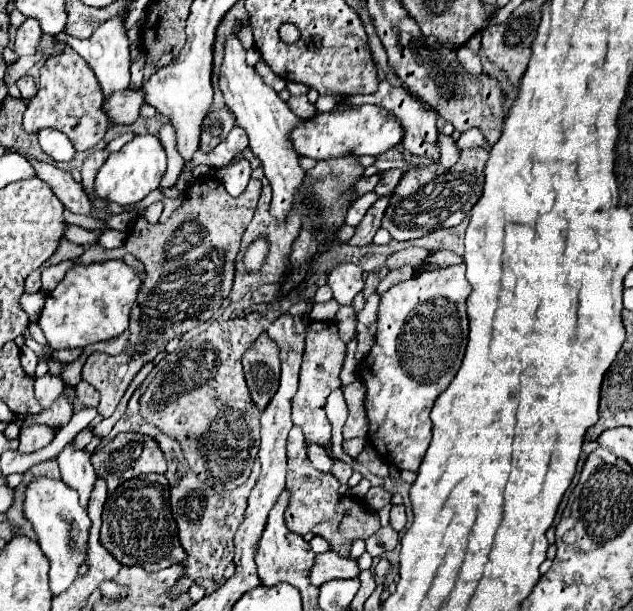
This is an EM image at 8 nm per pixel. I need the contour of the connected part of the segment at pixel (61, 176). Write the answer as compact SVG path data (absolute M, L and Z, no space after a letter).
M16 151L16 153L24 155L32 163L32 167L36 171L36 177L50 185L50 189L56 193L56 197L62 201L62 205L68 211L80 213L80 215L90 215L92 203L90 203L88 195L84 193L82 185L76 183L68 171L62 171L62 169L50 165L50 163L42 163L42 161L38 161L36 157L32 157L24 151Z

